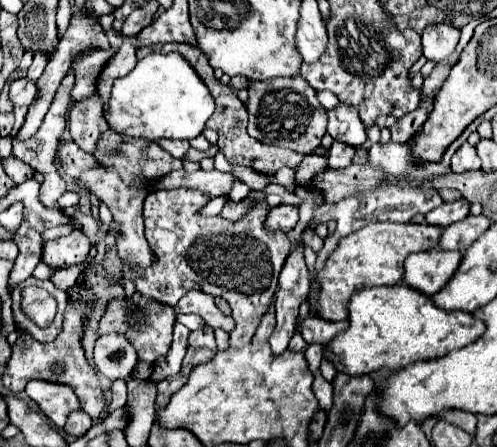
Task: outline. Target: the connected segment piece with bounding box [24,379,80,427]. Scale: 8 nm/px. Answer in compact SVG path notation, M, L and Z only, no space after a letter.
M32 379L24 391L32 401L40 405L40 409L52 419L56 427L64 427L68 413L80 409L80 401L70 385Z

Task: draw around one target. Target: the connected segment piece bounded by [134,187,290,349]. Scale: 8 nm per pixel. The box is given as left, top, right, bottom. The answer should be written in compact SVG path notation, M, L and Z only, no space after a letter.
M184 187L170 189L170 191L156 191L146 197L146 201L144 201L146 239L148 239L152 251L156 251L156 263L144 271L138 271L138 275L134 277L134 283L142 295L152 295L152 299L160 299L160 303L168 303L172 307L186 295L188 289L204 289L204 293L222 295L232 307L232 317L238 321L238 327L234 327L230 333L228 345L232 349L240 349L252 341L262 315L268 311L268 307L272 303L272 297L274 297L274 291L278 285L278 273L284 265L284 259L290 253L290 241L284 233L264 229L264 219L268 213L266 201L260 201L238 223L230 223L218 215L210 217L210 219L200 217L198 209L202 207L204 201L206 201L206 197L202 193L184 189Z

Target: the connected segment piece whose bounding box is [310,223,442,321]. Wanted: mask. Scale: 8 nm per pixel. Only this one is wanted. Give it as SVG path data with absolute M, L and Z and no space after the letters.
M370 223L364 229L348 235L328 257L324 271L316 275L320 281L320 297L310 309L328 321L348 319L348 301L354 293L376 285L398 285L404 281L404 261L410 253L436 249L440 243L442 227L428 223Z

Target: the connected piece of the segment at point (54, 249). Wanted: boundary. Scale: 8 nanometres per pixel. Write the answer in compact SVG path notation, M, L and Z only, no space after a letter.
M82 229L72 231L68 237L60 237L54 241L44 241L44 263L48 263L54 269L70 267L74 263L80 263L88 257L92 249L92 243L88 235Z

